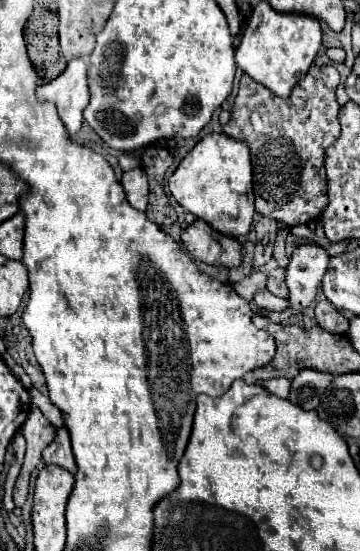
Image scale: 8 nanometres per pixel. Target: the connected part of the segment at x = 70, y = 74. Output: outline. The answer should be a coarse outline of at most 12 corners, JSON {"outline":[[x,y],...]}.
{"outline":[[72,58],[38,88],[54,102],[68,132],[82,126],[90,102],[86,60]]}

